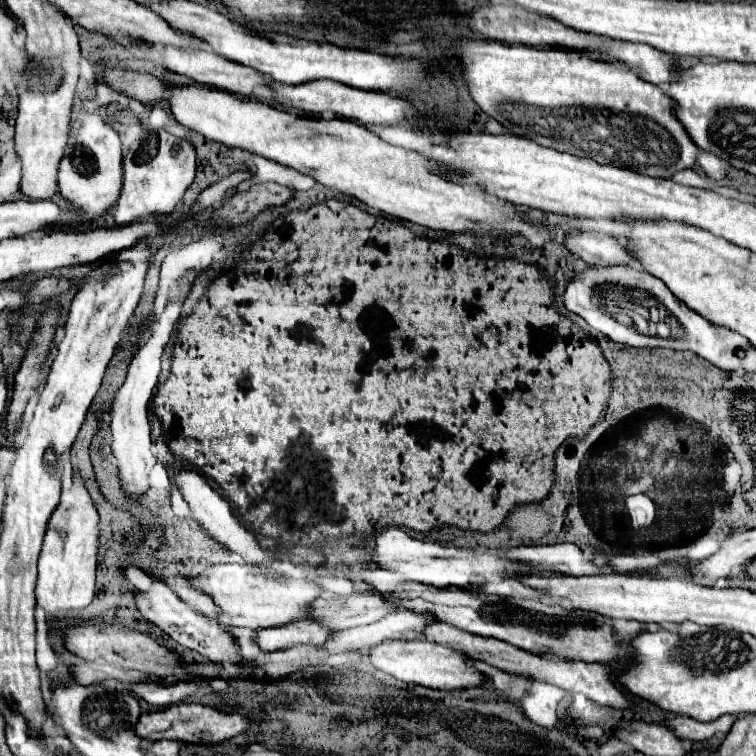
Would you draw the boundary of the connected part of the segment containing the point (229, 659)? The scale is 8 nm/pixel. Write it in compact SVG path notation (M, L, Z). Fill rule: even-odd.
M153 581L151 589L147 595L139 595L143 597L143 601L137 603L141 615L145 621L157 625L163 633L167 633L173 641L177 641L179 645L187 647L187 649L193 649L197 651L199 655L207 657L211 663L235 663L239 665L243 659L239 657L239 645L237 645L237 639L229 633L229 631L223 631L215 621L203 617L201 613L193 611L187 603L183 603L183 599L179 599L173 589L169 585L165 585L163 581Z

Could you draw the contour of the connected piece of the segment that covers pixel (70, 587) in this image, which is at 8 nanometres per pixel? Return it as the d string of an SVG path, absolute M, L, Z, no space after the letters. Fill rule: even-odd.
M73 473L71 487L61 491L61 503L53 511L43 549L39 557L39 579L37 579L37 603L47 611L57 609L85 609L95 597L95 555L99 545L99 515L83 485L83 479Z

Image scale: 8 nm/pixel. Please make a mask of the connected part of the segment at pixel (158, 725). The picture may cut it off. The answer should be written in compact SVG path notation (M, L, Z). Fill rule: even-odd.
M181 703L181 705L171 705L167 709L143 713L135 725L135 733L147 741L175 739L175 741L183 741L183 743L219 743L233 735L239 735L241 731L245 731L247 725L249 725L249 721L243 719L235 711L219 711L219 709L205 707L205 705Z

